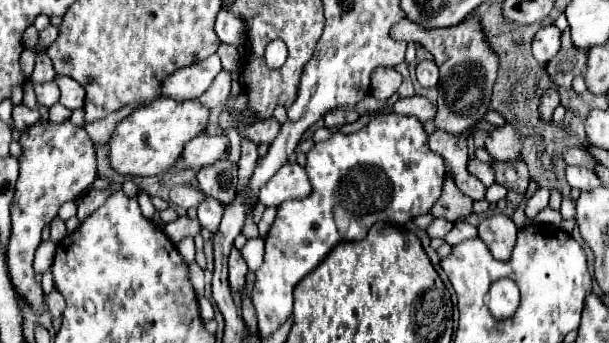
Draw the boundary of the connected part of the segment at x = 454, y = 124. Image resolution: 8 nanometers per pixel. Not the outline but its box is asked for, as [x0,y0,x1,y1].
[392,16,498,136]

